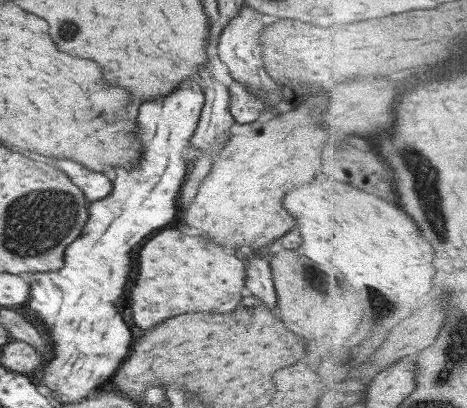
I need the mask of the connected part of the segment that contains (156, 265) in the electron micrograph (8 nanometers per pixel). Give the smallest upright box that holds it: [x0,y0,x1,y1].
[129,227,244,329]

